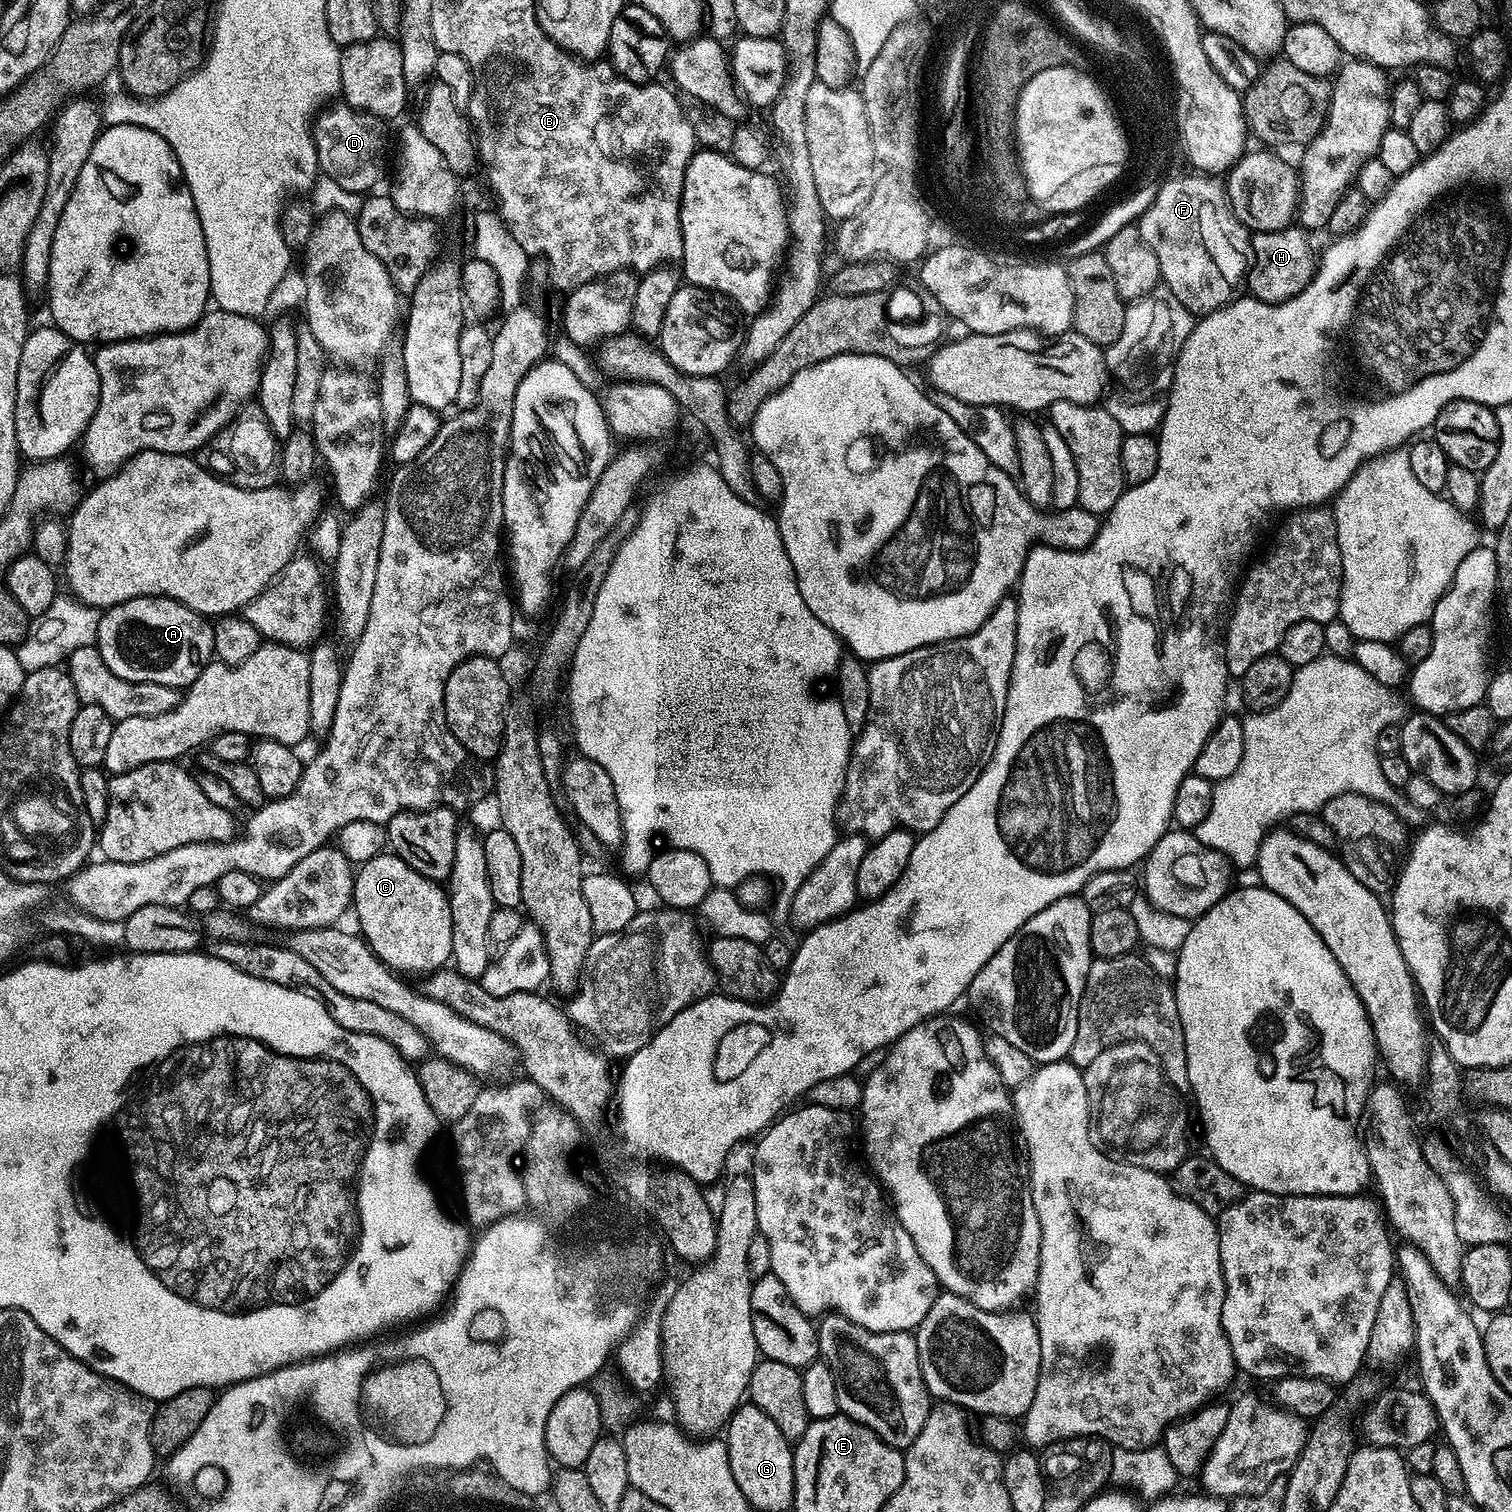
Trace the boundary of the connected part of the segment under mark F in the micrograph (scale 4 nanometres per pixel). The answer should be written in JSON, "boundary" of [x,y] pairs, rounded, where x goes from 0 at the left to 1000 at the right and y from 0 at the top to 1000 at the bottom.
{"boundary":[[[788,115],[788,116],[778,116],[776,119],[771,118],[765,126],[765,130],[760,138],[755,142],[753,145],[753,150],[755,157],[758,160],[758,163],[761,163],[761,165],[763,165],[763,171],[766,171],[766,176],[767,177],[767,184],[769,190],[776,196],[779,197],[779,200],[782,200],[782,202],[784,202],[784,205],[788,206],[789,210],[793,210],[799,209],[801,206],[805,206],[807,204],[810,204],[812,201],[815,200],[821,195],[821,192],[823,190],[827,177],[827,170],[828,169],[828,156],[825,149],[822,148],[816,142],[815,134],[812,133],[812,126],[809,121],[807,122],[806,118],[802,118],[799,115]]]}

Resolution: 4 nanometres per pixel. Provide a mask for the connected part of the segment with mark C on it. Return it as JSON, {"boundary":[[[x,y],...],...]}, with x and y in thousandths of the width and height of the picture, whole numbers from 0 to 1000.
{"boundary":[[[254,562],[251,566],[245,567],[244,569],[239,571],[237,576],[235,577],[233,583],[233,597],[232,600],[235,601],[235,608],[238,610],[237,616],[239,617],[243,625],[246,626],[246,630],[251,634],[253,638],[256,638],[257,640],[267,643],[284,643],[288,644],[289,642],[294,640],[294,637],[299,635],[299,608],[298,607],[298,599],[296,599],[296,591],[289,583],[283,582],[279,578],[276,578],[276,575],[274,575],[271,573],[269,573],[269,570],[266,570],[266,567],[263,567],[259,563]]]}

